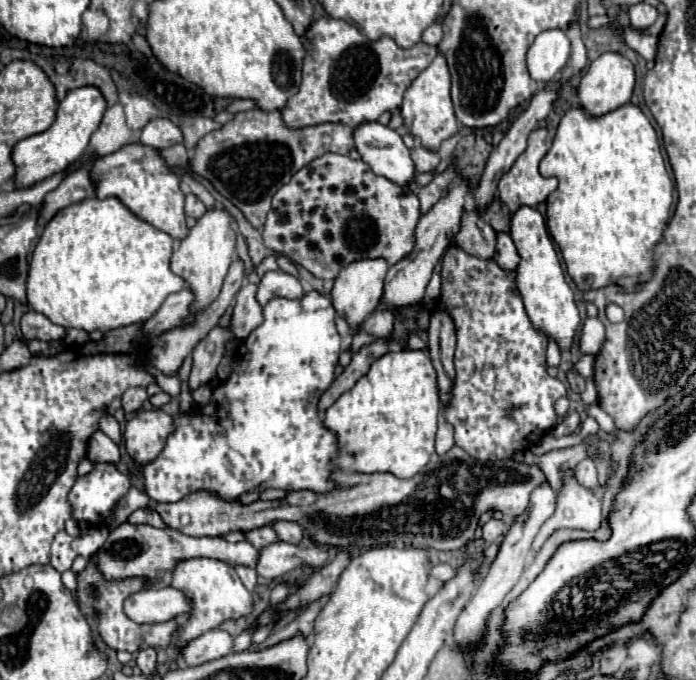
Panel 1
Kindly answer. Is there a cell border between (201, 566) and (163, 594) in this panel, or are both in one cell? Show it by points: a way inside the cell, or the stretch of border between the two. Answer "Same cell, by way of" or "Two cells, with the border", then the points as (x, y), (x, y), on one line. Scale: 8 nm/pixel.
Two cells, with the border (167, 582), (174, 589), (182, 591), (187, 600), (190, 601), (191, 609), (188, 611), (188, 614)

